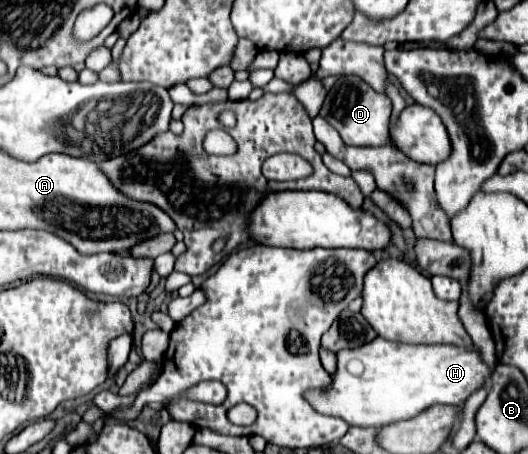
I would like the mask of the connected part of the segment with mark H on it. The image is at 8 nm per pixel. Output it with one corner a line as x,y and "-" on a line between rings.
381,336
359,346
339,350
337,368
327,388
311,388
305,400
321,414
343,418
351,426
381,428
385,422
413,418
433,404
461,406
493,370
483,364
475,346
459,348
447,344
403,344

